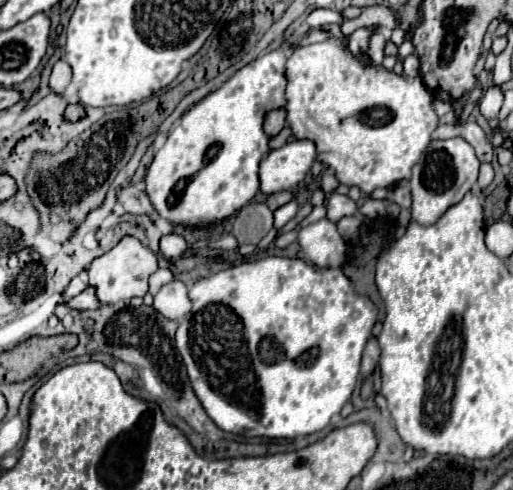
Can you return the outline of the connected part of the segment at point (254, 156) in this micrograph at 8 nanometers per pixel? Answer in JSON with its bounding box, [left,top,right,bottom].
[146,29,330,225]

